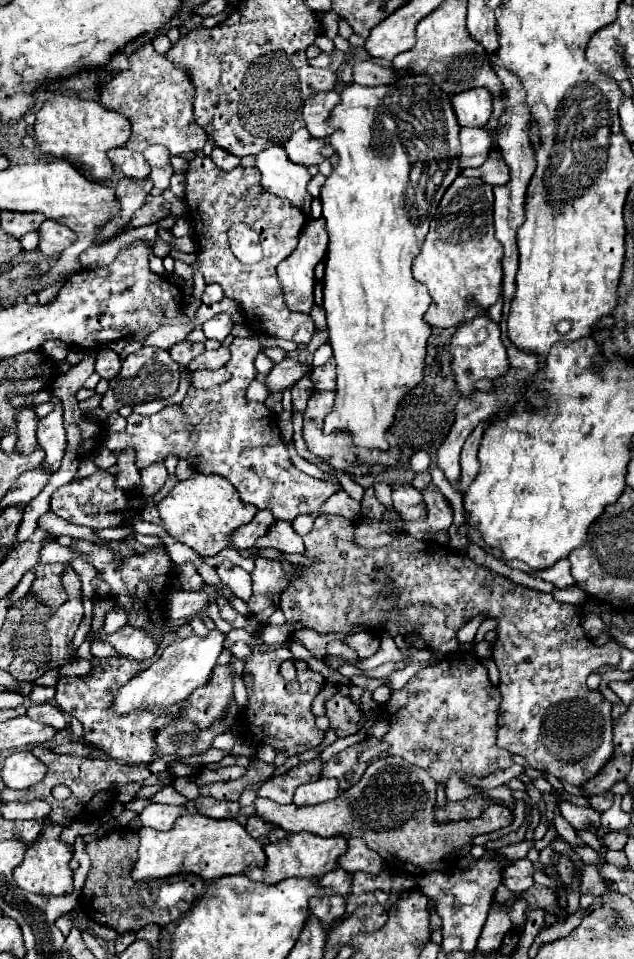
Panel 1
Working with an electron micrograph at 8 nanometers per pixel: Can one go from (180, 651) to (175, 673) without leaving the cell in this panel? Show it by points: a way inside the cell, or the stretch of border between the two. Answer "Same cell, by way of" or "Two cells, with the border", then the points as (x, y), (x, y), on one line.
Same cell, by way of (182, 662)

